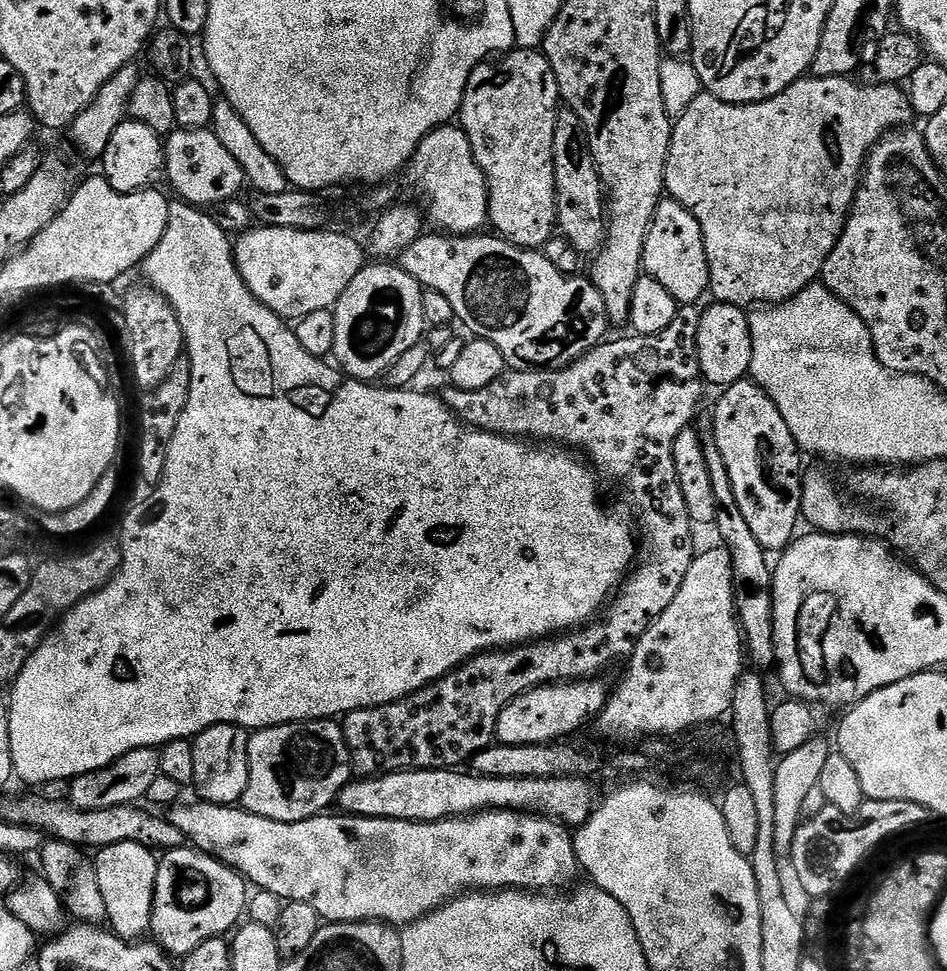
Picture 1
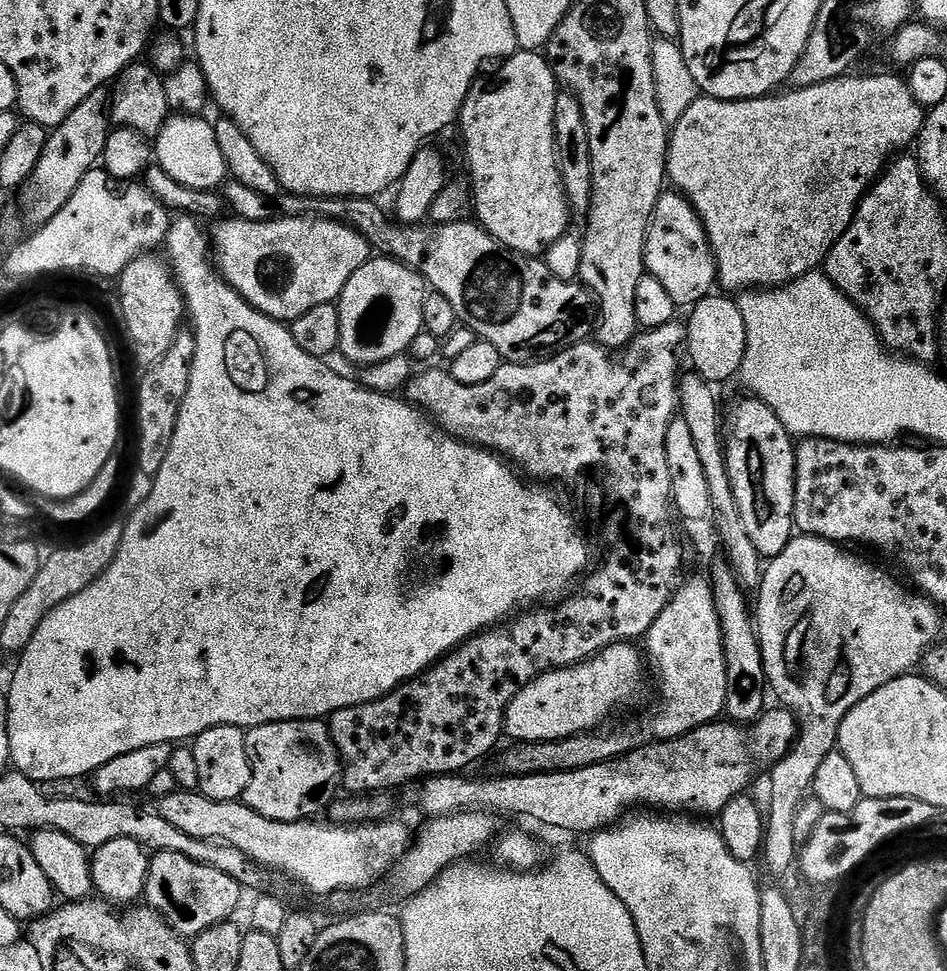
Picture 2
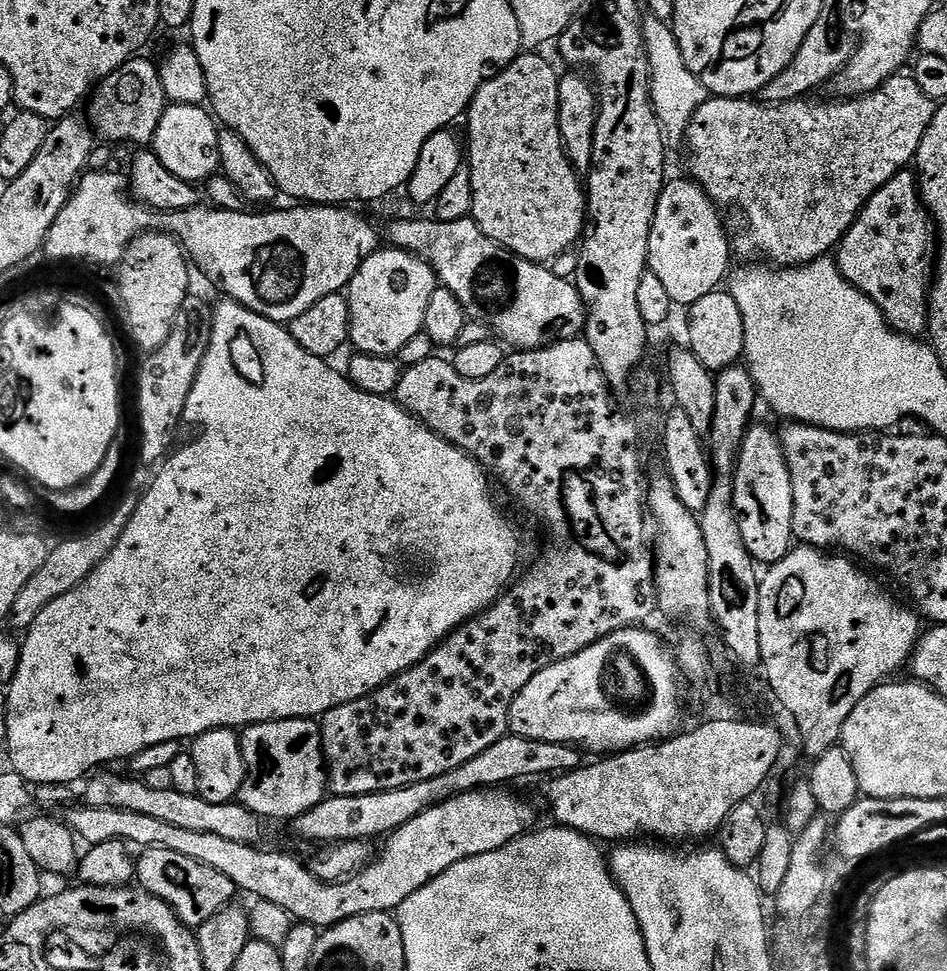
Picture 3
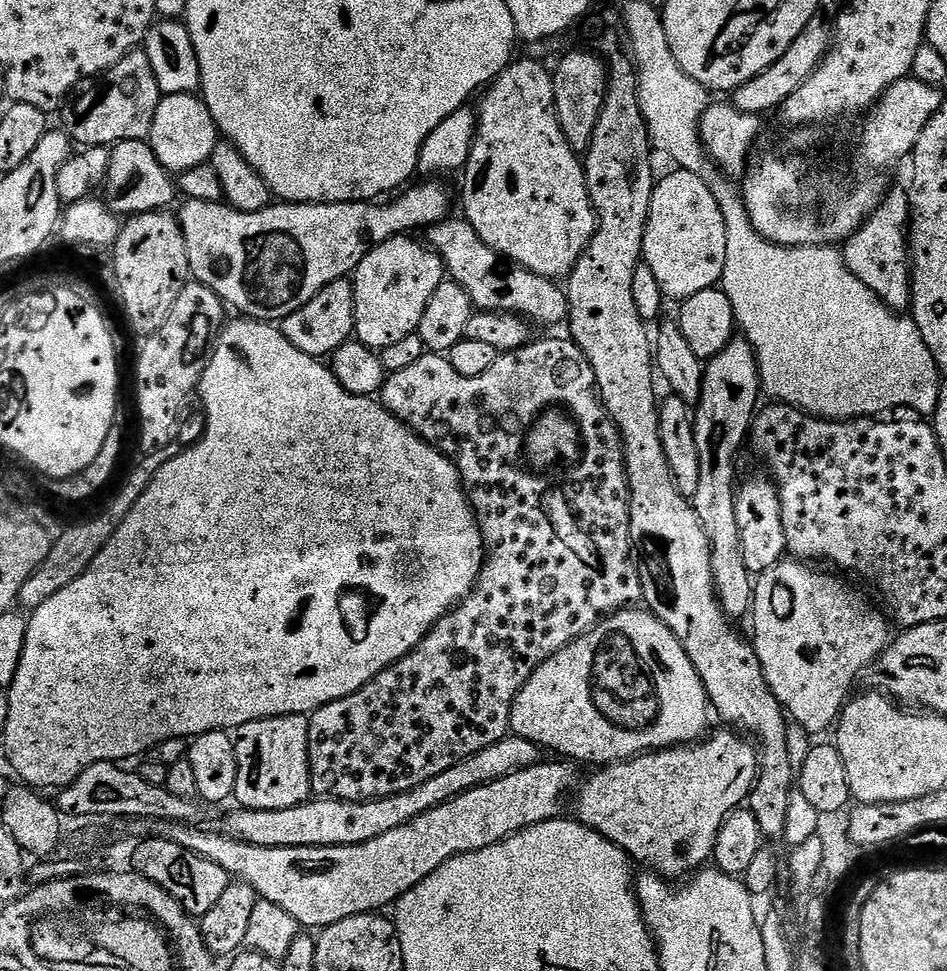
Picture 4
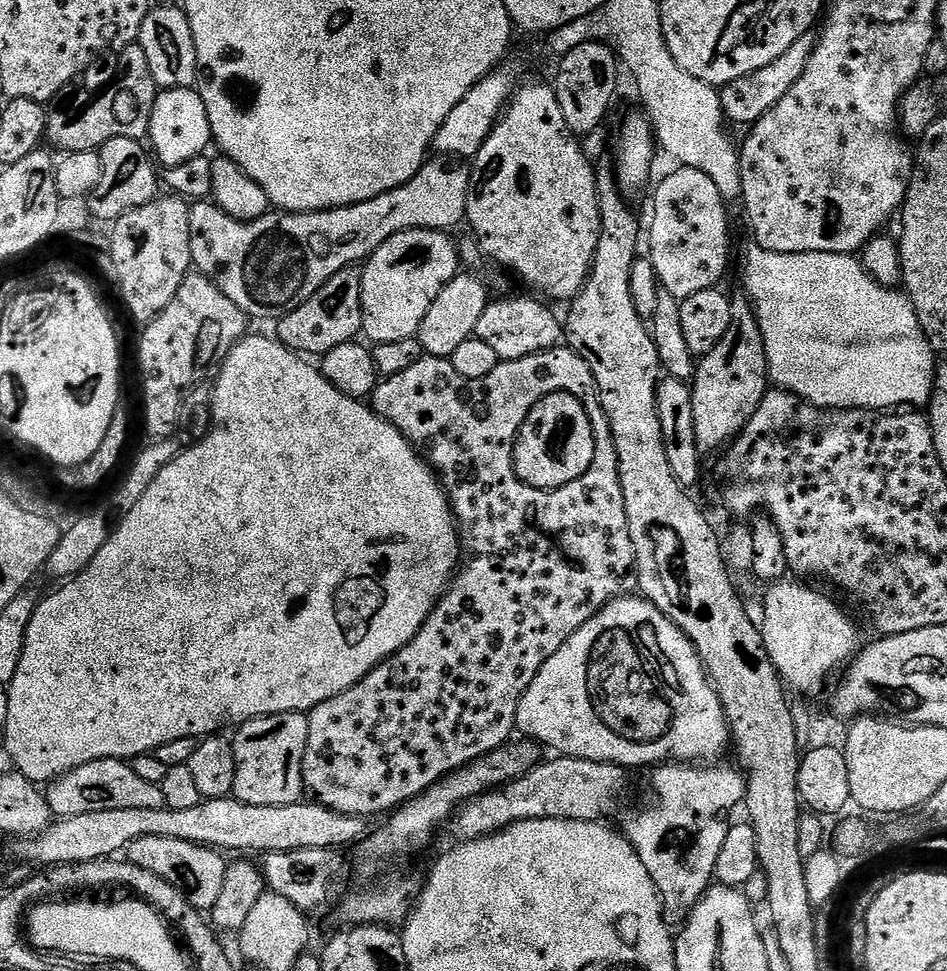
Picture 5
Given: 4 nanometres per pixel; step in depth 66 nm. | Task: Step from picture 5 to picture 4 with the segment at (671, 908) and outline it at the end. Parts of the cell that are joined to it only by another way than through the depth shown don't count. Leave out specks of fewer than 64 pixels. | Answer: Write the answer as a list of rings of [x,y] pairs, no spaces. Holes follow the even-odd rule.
[[[713,731],[694,744],[678,744],[675,748],[644,752],[640,756],[633,756],[631,760],[621,760],[618,764],[593,771],[596,773],[575,789],[575,819],[614,842],[637,865],[645,864],[648,867],[645,869],[655,875],[663,876],[669,882],[680,882],[691,877],[707,865],[704,863],[712,860],[722,822],[726,822],[728,815],[751,797],[756,773],[760,770],[757,745],[739,731],[724,731],[728,732]]]

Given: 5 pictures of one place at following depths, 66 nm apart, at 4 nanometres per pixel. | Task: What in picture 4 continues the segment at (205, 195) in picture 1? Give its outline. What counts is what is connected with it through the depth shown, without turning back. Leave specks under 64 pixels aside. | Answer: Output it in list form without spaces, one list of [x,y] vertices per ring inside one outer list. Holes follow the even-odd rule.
[[[187,92],[164,96],[158,110],[154,114],[152,129],[148,135],[158,162],[167,168],[169,173],[179,174],[186,170],[194,170],[194,166],[202,166],[211,161],[218,143],[216,123],[210,110],[199,95]]]

